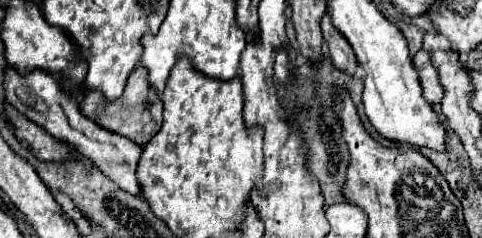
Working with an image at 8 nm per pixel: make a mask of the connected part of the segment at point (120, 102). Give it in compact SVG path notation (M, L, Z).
M135 67L129 81L127 81L127 85L125 85L123 95L117 101L107 103L107 101L103 101L103 97L99 97L99 93L91 91L91 93L83 95L83 99L79 103L79 111L85 117L91 117L99 127L109 129L111 133L119 133L119 135L123 135L123 137L127 137L133 143L143 147L161 129L161 109L163 109L161 101L155 101L155 105L149 105L147 109L143 109L143 101L147 101L143 97L143 89L147 89L147 77L143 77L143 69Z

